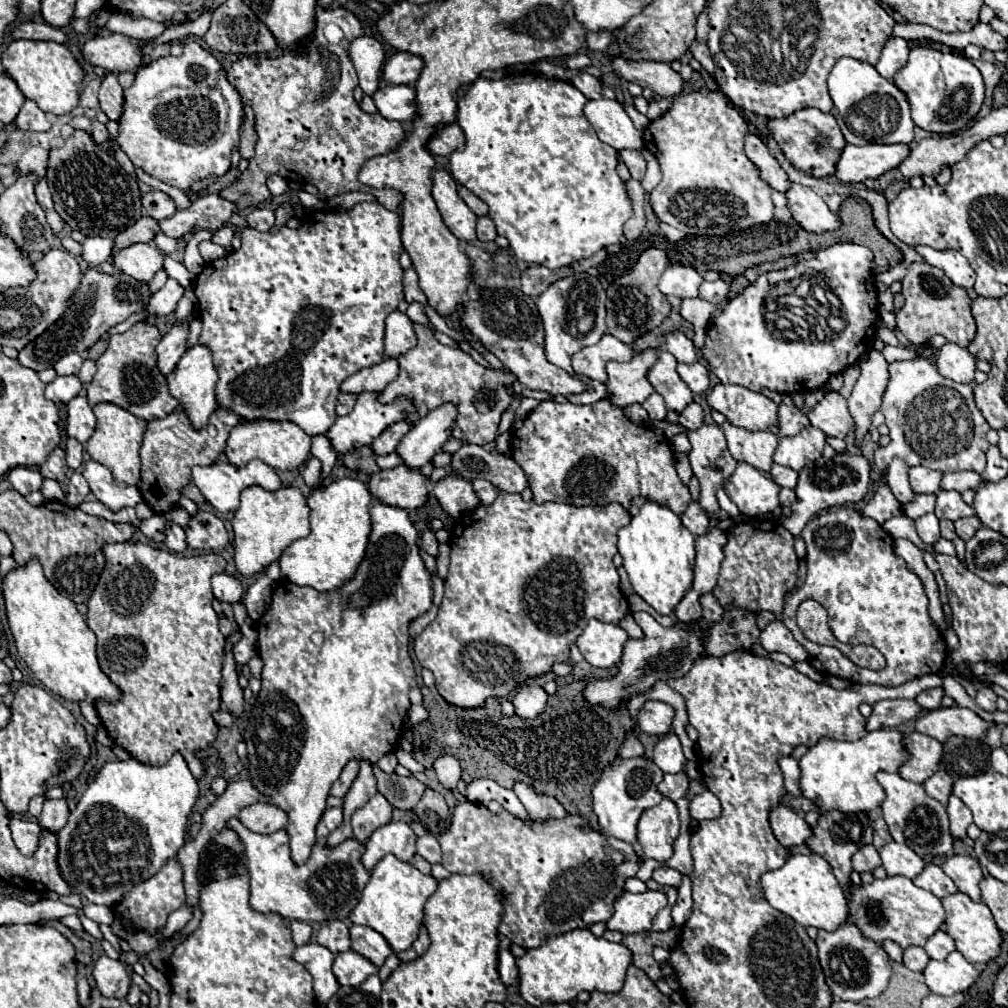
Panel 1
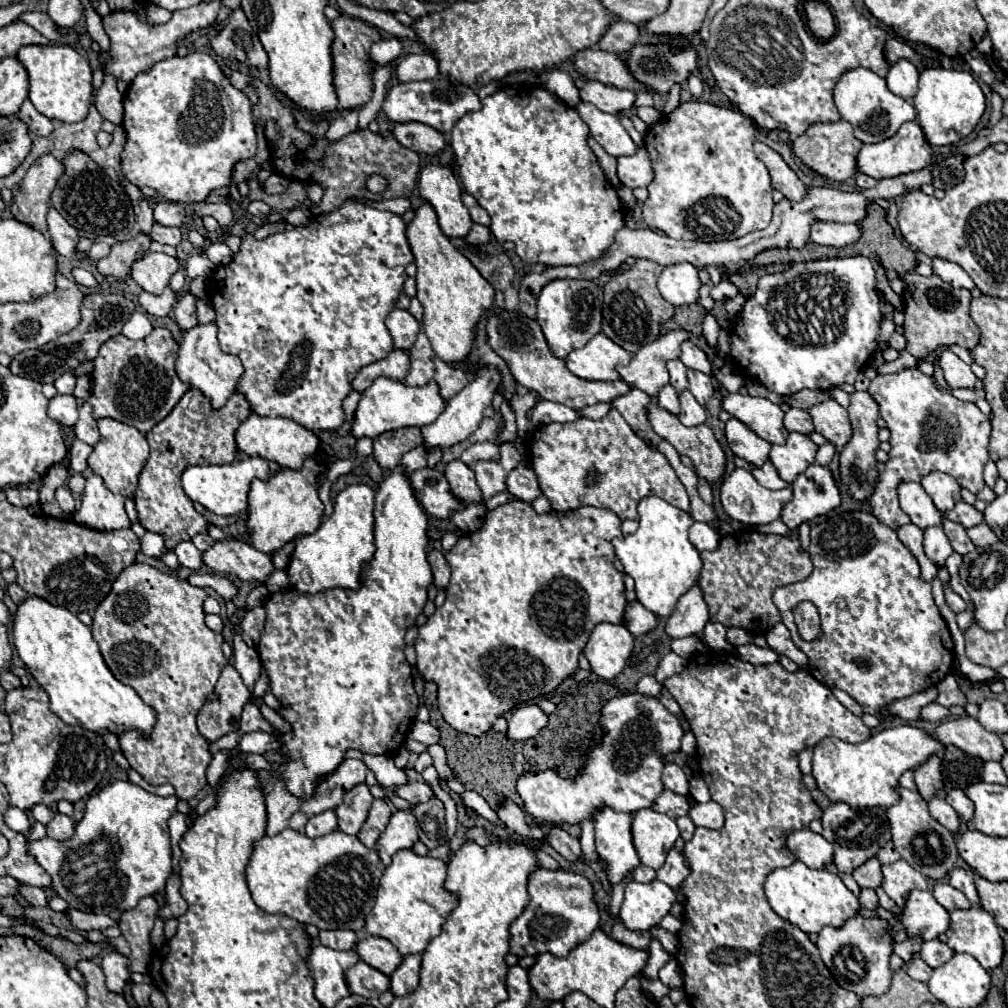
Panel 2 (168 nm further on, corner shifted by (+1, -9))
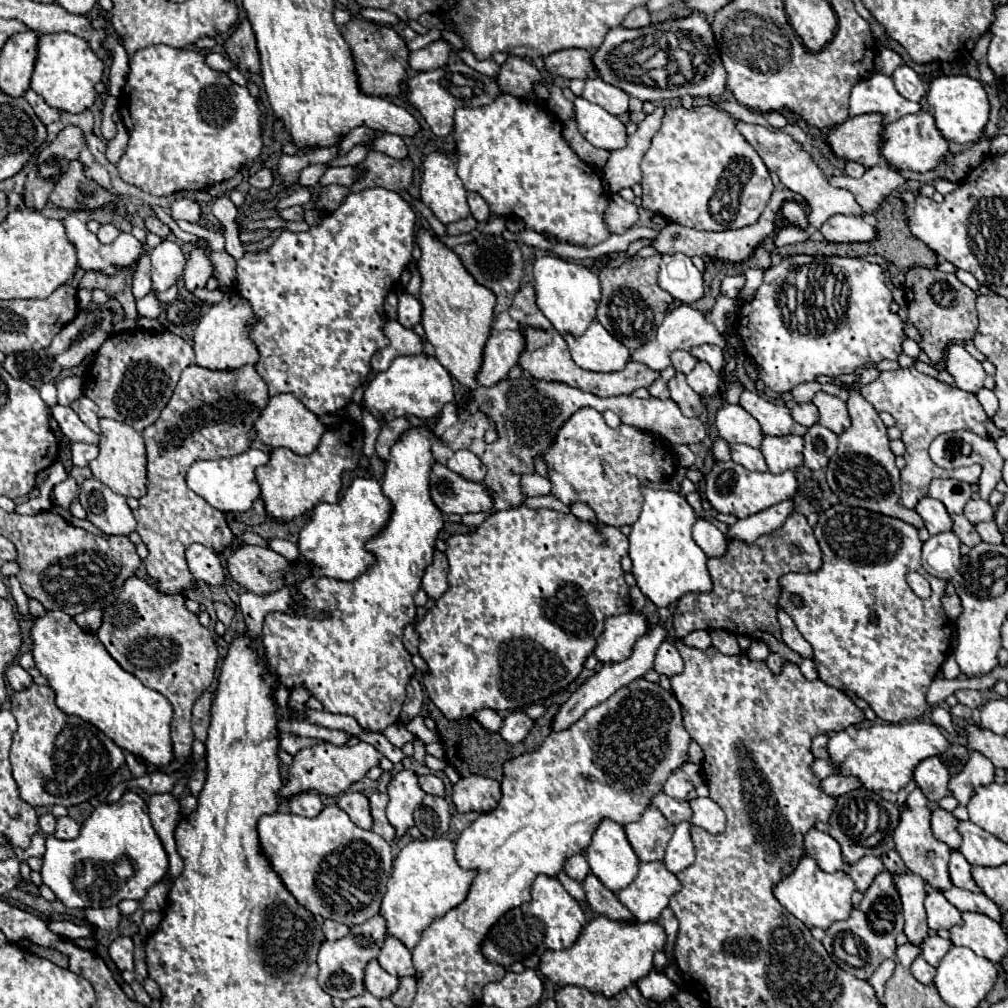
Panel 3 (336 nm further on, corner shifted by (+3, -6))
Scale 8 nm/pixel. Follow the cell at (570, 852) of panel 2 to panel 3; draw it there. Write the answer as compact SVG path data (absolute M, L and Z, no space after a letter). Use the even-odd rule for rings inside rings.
M584 854L572 856L572 858L566 862L566 868L564 868L566 876L570 876L570 878L576 880L576 882L582 882L582 880L586 878L586 872L588 872L588 870L590 870L590 868L588 868L588 862L586 862Z

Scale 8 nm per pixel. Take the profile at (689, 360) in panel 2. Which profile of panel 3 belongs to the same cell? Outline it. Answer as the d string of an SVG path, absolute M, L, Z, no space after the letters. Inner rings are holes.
M702 344L698 348L692 348L690 350L692 356L696 356L698 360L706 360L716 372L720 372L724 368L724 352L720 346L714 346L714 344Z

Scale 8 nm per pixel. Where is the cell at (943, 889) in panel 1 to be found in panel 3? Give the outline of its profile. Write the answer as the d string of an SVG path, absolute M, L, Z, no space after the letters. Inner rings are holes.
M952 886L950 890L944 892L944 896L946 896L946 900L950 900L950 904L954 904L960 912L964 912L964 910L968 910L968 912L980 912L980 914L990 916L992 920L1002 922L1000 908L998 908L986 894L974 894L974 892L968 892L968 890L962 890L962 888Z

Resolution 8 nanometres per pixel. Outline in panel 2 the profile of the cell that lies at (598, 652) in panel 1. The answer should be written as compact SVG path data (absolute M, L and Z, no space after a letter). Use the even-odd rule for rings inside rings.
M600 623L590 635L584 647L584 655L598 677L612 681L622 673L632 647L634 637L624 625Z

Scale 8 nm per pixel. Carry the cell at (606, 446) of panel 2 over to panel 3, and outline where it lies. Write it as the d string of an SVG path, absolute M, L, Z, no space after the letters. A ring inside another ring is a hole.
M580 408L570 416L558 430L554 448L546 452L544 462L550 474L552 494L558 500L568 506L582 502L596 512L600 522L616 528L638 520L642 480L666 482L676 470L674 454L664 448L656 436L626 424L610 428L594 408Z

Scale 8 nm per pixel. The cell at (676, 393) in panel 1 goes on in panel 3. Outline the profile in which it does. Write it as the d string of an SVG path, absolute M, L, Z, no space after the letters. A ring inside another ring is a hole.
M674 350L672 352L672 364L674 364L674 368L678 370L678 372L684 372L684 374L690 374L690 370L696 366L696 362L698 362L698 358L694 358L690 352L686 352L686 350Z

